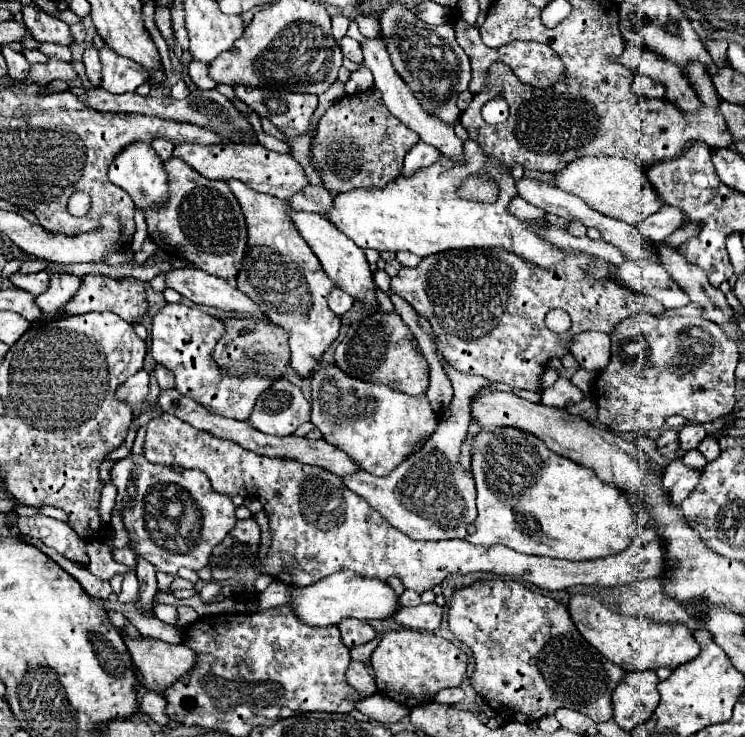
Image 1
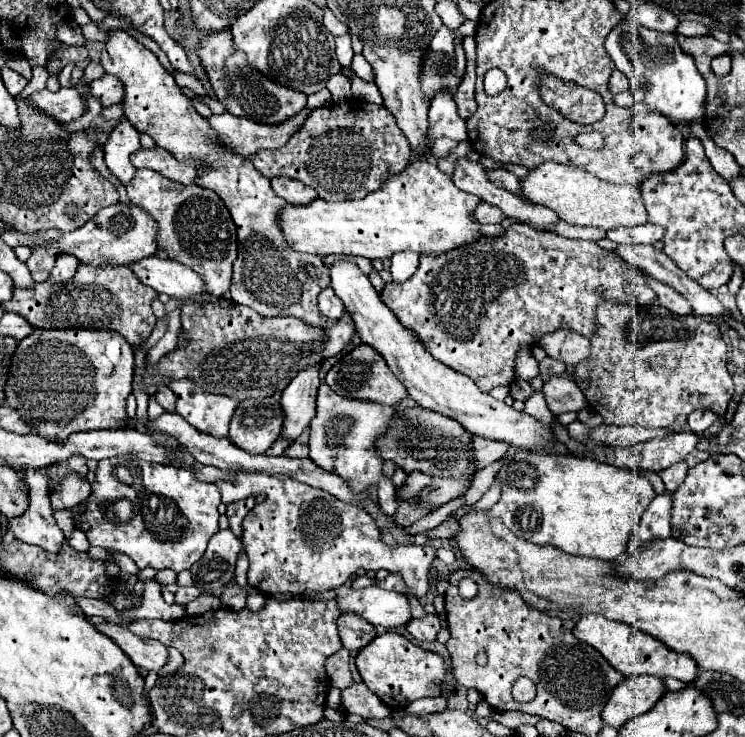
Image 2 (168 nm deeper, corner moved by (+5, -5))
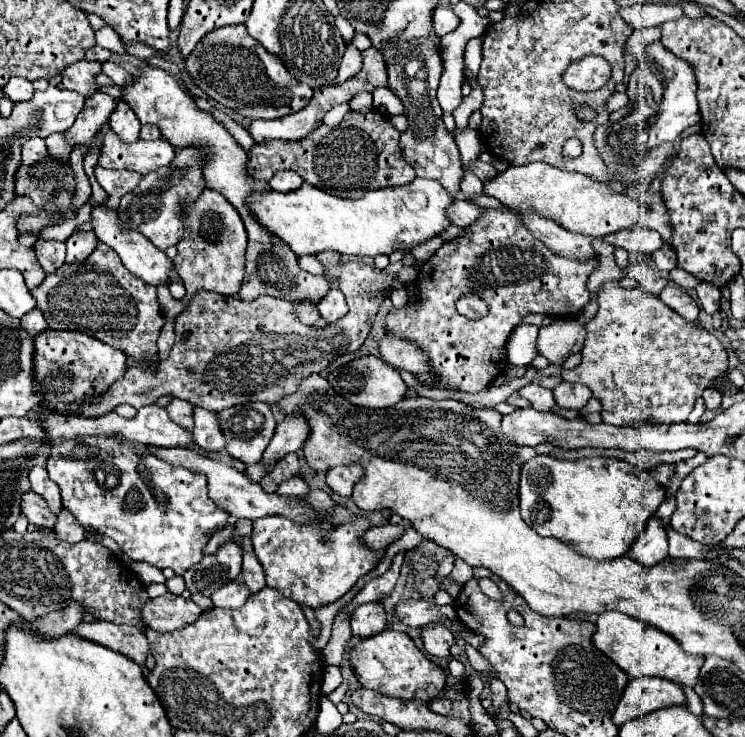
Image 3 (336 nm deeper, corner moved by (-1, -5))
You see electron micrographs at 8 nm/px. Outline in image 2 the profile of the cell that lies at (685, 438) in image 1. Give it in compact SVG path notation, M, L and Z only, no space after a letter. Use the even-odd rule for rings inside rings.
M694 412L688 416L688 424L690 424L690 430L694 434L702 434L708 426L712 426L712 422L716 420L716 414L700 414L700 412Z

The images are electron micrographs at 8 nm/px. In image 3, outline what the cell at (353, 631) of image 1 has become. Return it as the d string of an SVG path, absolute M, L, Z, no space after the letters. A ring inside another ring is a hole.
M368 602L352 612L352 632L356 636L372 636L386 628L386 610L380 602Z

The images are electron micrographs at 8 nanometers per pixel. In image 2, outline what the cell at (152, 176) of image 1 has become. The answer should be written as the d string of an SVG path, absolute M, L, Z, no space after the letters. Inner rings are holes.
M122 120L108 136L104 144L104 160L108 170L126 186L136 176L136 168L130 160L134 152L138 152L140 146L140 132L128 122Z

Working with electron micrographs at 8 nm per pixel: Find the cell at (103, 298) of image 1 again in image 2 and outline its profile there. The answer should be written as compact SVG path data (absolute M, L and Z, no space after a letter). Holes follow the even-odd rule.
M80 264L76 270L76 276L64 284L40 282L28 290L14 288L12 300L2 302L2 308L6 312L22 314L34 328L98 328L98 330L108 328L108 330L120 332L132 346L136 346L136 344L146 342L146 338L150 336L150 332L156 324L156 316L150 308L150 302L156 296L158 294L152 288L144 286L128 266L108 266L106 270L96 270L94 266Z

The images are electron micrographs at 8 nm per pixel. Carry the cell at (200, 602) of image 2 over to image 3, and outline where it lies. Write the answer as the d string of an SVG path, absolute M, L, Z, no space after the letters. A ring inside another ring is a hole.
M230 582L212 594L212 602L216 608L242 608L248 596L250 590L244 584Z

